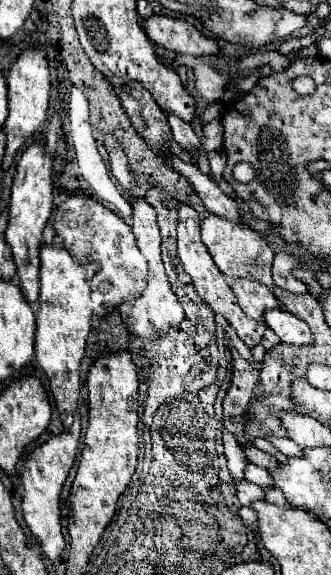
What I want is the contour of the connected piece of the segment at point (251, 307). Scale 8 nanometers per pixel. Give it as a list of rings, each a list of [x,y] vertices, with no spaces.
[[[239,278],[231,282],[231,290],[235,292],[241,310],[253,320],[257,320],[257,314],[271,308],[271,290],[261,282]]]

